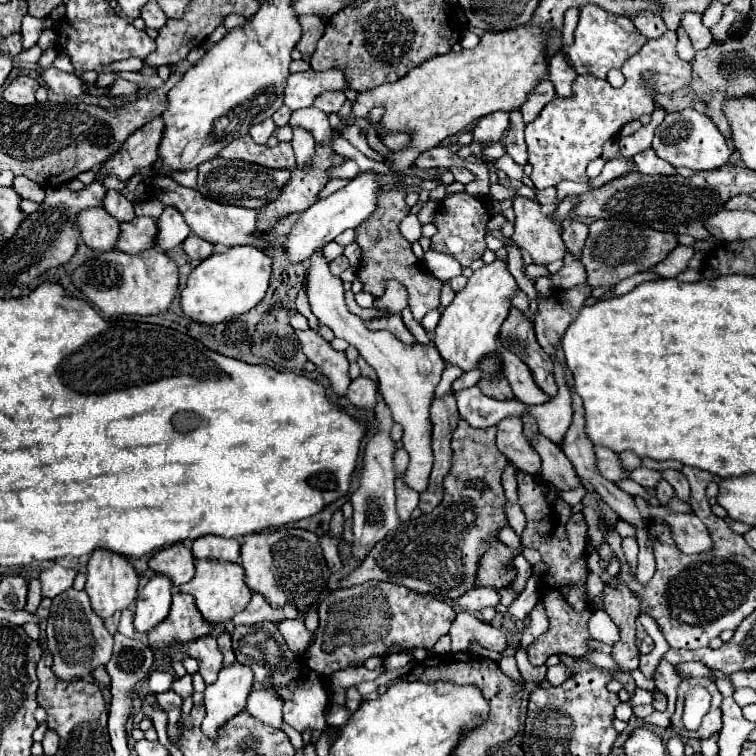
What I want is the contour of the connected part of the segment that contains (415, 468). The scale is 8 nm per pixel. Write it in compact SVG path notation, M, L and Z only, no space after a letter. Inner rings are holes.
M321 252L313 254L309 260L309 278L307 278L307 296L311 304L311 312L319 318L321 324L329 326L337 338L347 340L353 344L359 354L367 360L369 366L377 372L379 378L379 392L385 404L391 410L391 416L397 424L403 426L403 448L409 454L409 466L405 470L405 484L415 490L423 492L429 482L431 466L433 466L433 450L431 450L431 400L433 392L441 380L443 372L443 358L435 350L433 344L403 344L389 332L373 332L365 326L365 322L351 314L343 300L343 282L341 278L329 272L327 260Z

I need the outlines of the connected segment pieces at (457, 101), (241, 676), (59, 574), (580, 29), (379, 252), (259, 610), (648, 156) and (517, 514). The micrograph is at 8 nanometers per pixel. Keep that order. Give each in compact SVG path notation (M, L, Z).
M517 26L507 32L485 32L481 42L471 50L435 56L413 68L395 84L383 84L373 90L359 92L353 100L353 110L343 124L367 118L371 108L383 108L385 114L375 130L377 138L391 132L403 132L411 138L409 146L389 152L385 158L391 162L395 172L405 172L413 166L421 152L439 146L445 138L461 132L471 122L491 112L511 112L519 108L539 80L547 76L543 44L545 32L533 26Z
M233 662L227 668L219 670L219 678L205 688L205 708L207 716L203 720L203 734L215 738L219 728L237 716L251 692L253 686L253 672L249 666Z
M51 562L51 566L47 566L39 576L43 586L43 596L55 598L57 594L69 590L73 586L75 576L77 576L77 570L65 568L59 562Z
M587 4L581 8L581 16L575 28L575 40L571 46L563 46L563 54L567 58L567 64L577 70L577 74L591 74L597 78L607 78L607 72L611 68L621 68L627 58L639 50L647 38L639 34L635 24L629 18L615 16L605 12L603 8L595 4Z
M399 188L391 190L379 190L377 194L377 208L371 212L371 216L355 228L355 242L361 248L361 264L357 268L357 276L363 282L363 290L371 292L375 298L383 296L385 284L393 278L405 290L409 292L409 308L415 316L415 320L423 320L423 316L439 306L439 296L443 282L433 278L425 266L421 266L419 258L411 252L411 244L399 234L399 222L409 214L409 206L405 202L407 192Z
M253 594L251 602L247 604L247 608L239 614L235 614L233 618L233 624L235 626L251 626L251 624L257 624L257 622L283 622L283 620L295 620L295 618L301 618L299 610L295 610L295 606L287 604L287 606L279 606L279 608L273 608L261 594Z
M647 148L647 150L639 152L639 154L635 154L633 160L635 160L637 170L641 174L665 174L665 176L675 174L675 168L669 162L663 162L661 158L657 158L653 148Z
M505 502L503 510L505 510L505 514L507 514L509 526L513 526L513 530L521 536L523 528L525 528L525 514L523 514L523 510L521 510L517 504L511 504L511 502Z

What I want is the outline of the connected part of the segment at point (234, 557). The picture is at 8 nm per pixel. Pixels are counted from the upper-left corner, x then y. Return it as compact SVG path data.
M203 536L193 540L193 556L197 560L201 558L217 558L217 560L229 560L229 562L239 562L241 556L241 546L237 540L227 540L221 536Z

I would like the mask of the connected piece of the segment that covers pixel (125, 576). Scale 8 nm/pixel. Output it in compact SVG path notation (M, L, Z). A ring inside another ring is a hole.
M95 548L89 562L87 562L87 584L85 584L85 592L91 598L91 606L93 610L101 616L101 618L109 618L119 610L125 610L127 606L133 604L135 596L137 596L137 588L139 588L139 576L133 568L133 564L121 556L115 554L107 548Z

